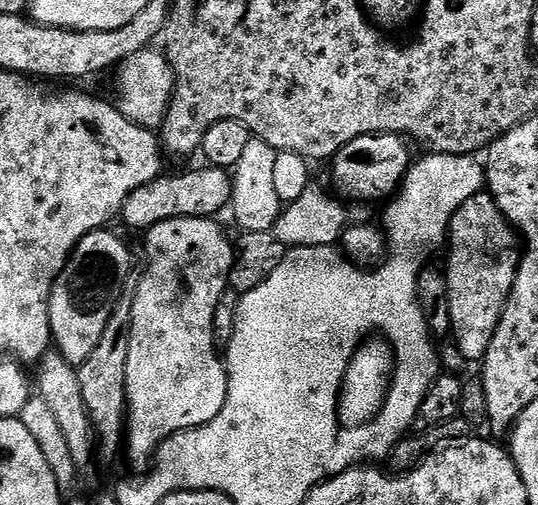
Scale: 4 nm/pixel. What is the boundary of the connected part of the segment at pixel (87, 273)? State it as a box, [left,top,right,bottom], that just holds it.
[49,230,131,365]

